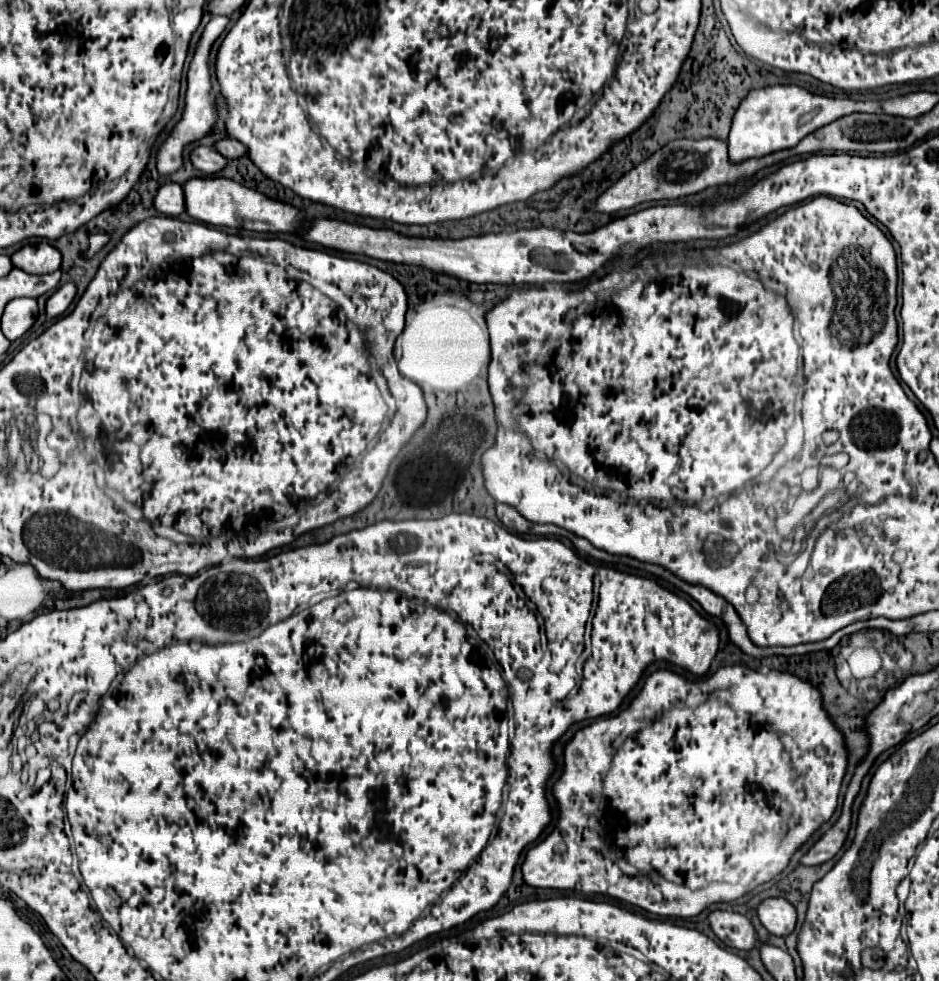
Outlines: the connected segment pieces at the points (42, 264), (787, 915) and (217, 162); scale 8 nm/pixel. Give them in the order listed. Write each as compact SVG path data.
M48 242L26 244L16 254L12 254L12 264L28 274L50 274L60 268L60 252Z
M766 898L758 906L758 918L774 936L788 936L796 928L796 908L786 898Z
M198 146L198 148L194 148L192 150L192 154L190 154L190 160L192 160L192 164L198 168L198 170L202 170L204 174L218 174L220 170L224 170L226 168L226 164L228 164L228 160L218 152L218 150L214 150L214 148L208 148L208 146Z

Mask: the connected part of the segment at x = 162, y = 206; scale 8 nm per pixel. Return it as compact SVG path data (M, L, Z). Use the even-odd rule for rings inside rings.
M166 182L156 198L154 198L154 206L158 212L166 214L166 216L180 216L184 214L186 206L184 206L184 190L180 184L174 184L174 182Z

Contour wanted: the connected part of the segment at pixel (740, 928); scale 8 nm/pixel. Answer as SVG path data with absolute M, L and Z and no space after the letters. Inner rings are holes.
M716 910L710 914L710 926L714 934L730 948L752 950L756 946L756 930L742 914Z

